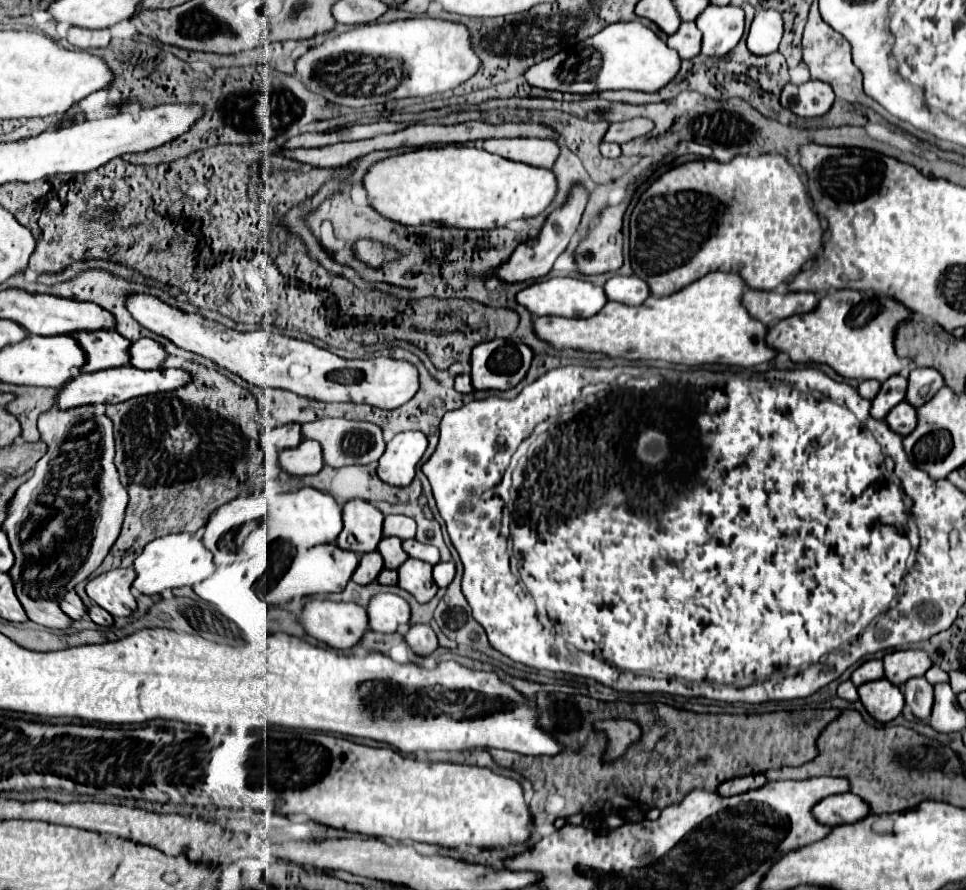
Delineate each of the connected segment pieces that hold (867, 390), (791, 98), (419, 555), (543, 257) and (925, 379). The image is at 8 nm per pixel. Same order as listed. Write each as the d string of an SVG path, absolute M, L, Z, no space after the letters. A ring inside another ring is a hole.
M861 381L857 389L859 389L859 395L861 395L861 397L873 401L875 395L877 395L877 391L881 389L881 383L879 383L879 381Z
M807 81L801 85L787 83L781 91L781 105L801 117L821 117L835 101L833 89L823 81Z
M417 539L403 541L403 549L405 549L407 555L413 557L413 559L421 559L421 561L427 561L427 563L431 563L431 565L435 565L435 563L439 561L439 549L433 547L433 545L419 543Z
M575 187L567 205L549 215L549 219L545 221L539 237L525 241L517 247L517 251L511 255L511 259L505 265L499 267L497 277L505 279L507 283L517 283L517 281L527 281L527 279L537 279L537 277L547 275L551 271L555 259L567 249L571 237L575 235L579 221L581 221L581 215L583 215L583 209L585 209L585 203L587 203L587 191L583 187Z
M915 367L909 373L909 389L907 389L907 401L913 407L925 405L941 387L945 385L939 371L929 367Z

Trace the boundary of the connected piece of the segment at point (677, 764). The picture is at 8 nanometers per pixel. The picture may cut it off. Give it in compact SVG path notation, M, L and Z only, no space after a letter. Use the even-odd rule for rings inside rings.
M537 693L537 707L539 725L565 743L565 749L559 755L531 757L489 749L501 767L511 767L531 779L535 795L529 807L535 817L535 827L541 827L541 821L553 823L557 817L571 817L579 811L593 817L601 815L601 801L611 801L613 807L619 809L665 809L667 805L681 801L681 795L687 795L693 789L717 791L723 781L733 777L809 763L817 757L819 733L839 713L839 709L805 709L743 715L741 719L741 715L727 713L699 715L679 709L673 711L663 703L603 703L591 697L563 693ZM621 717L635 721L641 727L641 739L631 743L621 757L605 761L603 755L607 751L607 743L603 743L603 731L597 731L593 723ZM549 797L563 799L563 807L557 813L547 809Z

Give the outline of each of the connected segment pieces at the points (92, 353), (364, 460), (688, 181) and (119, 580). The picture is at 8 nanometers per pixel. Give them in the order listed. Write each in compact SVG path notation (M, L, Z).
M77 331L71 333L71 337L79 341L87 355L87 363L85 367L81 367L81 371L93 373L129 365L131 341L119 335L117 331Z
M321 417L317 421L301 425L303 439L315 439L323 445L323 459L331 467L343 467L343 465L367 465L373 461L379 461L379 457L385 453L385 439L381 427L369 421L351 421L351 419L331 419Z
M767 153L759 157L737 155L729 163L693 161L663 173L635 205L631 213L631 265L635 275L645 279L651 293L657 295L681 291L709 271L733 271L745 279L747 287L771 291L787 279L791 281L805 263L815 259L823 245L823 233L809 191L787 157Z
M133 567L111 569L87 583L87 595L99 607L109 611L113 617L127 617L137 609L135 597L131 593L131 583L135 579Z

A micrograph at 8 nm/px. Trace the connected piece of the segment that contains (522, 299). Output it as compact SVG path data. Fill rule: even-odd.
M553 277L545 281L535 281L517 293L517 301L525 305L535 315L559 315L559 317L591 317L607 303L607 295L603 287L593 285L585 279L575 277Z

